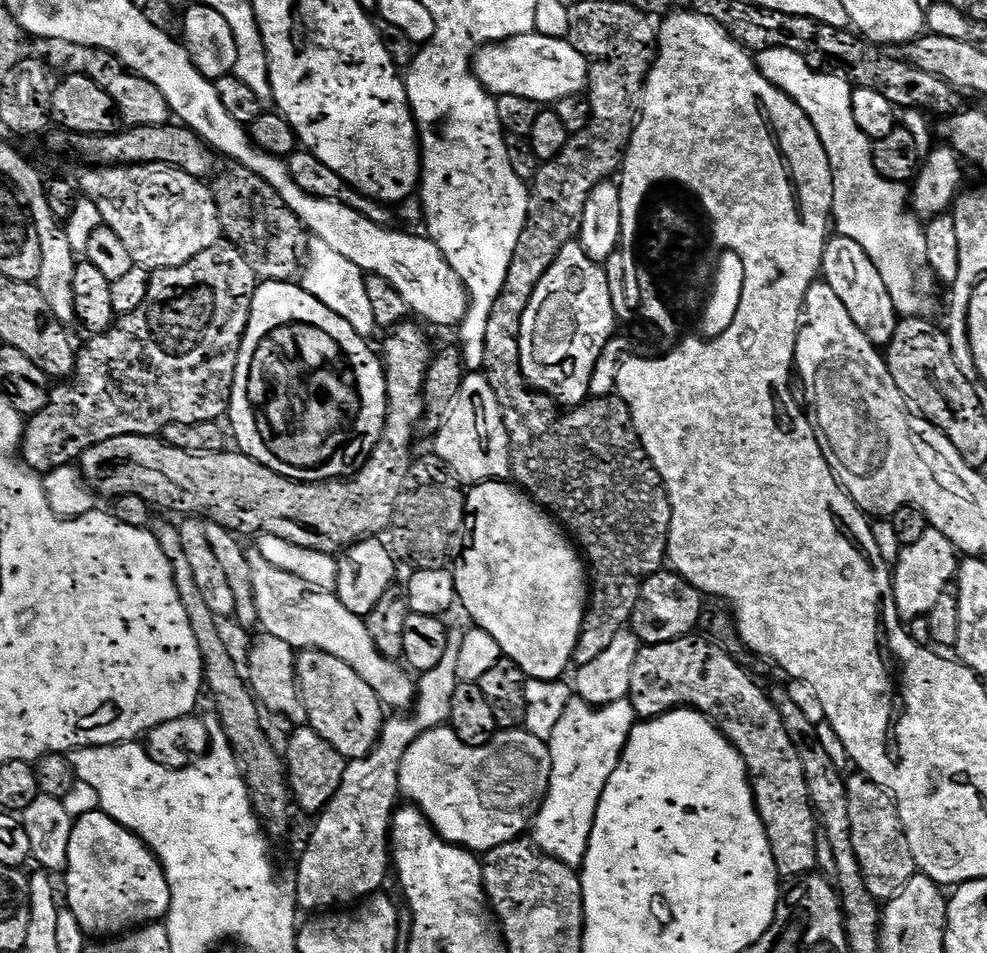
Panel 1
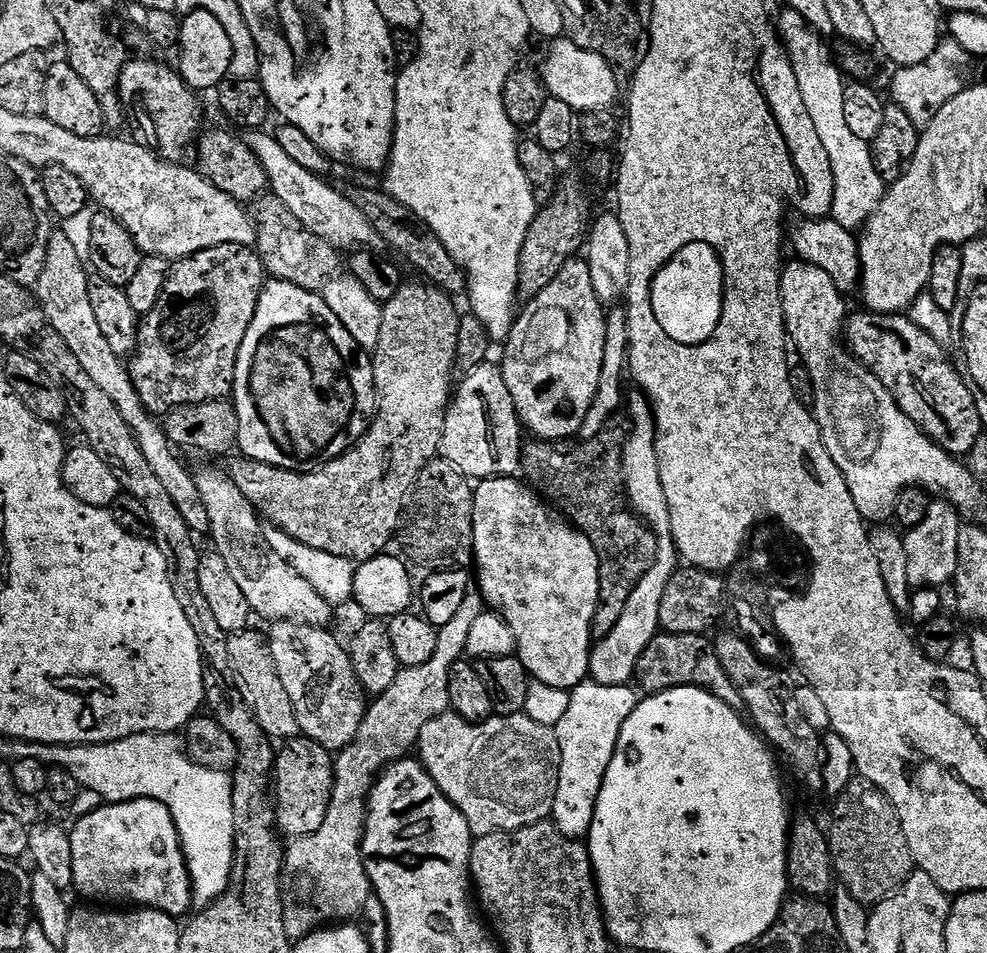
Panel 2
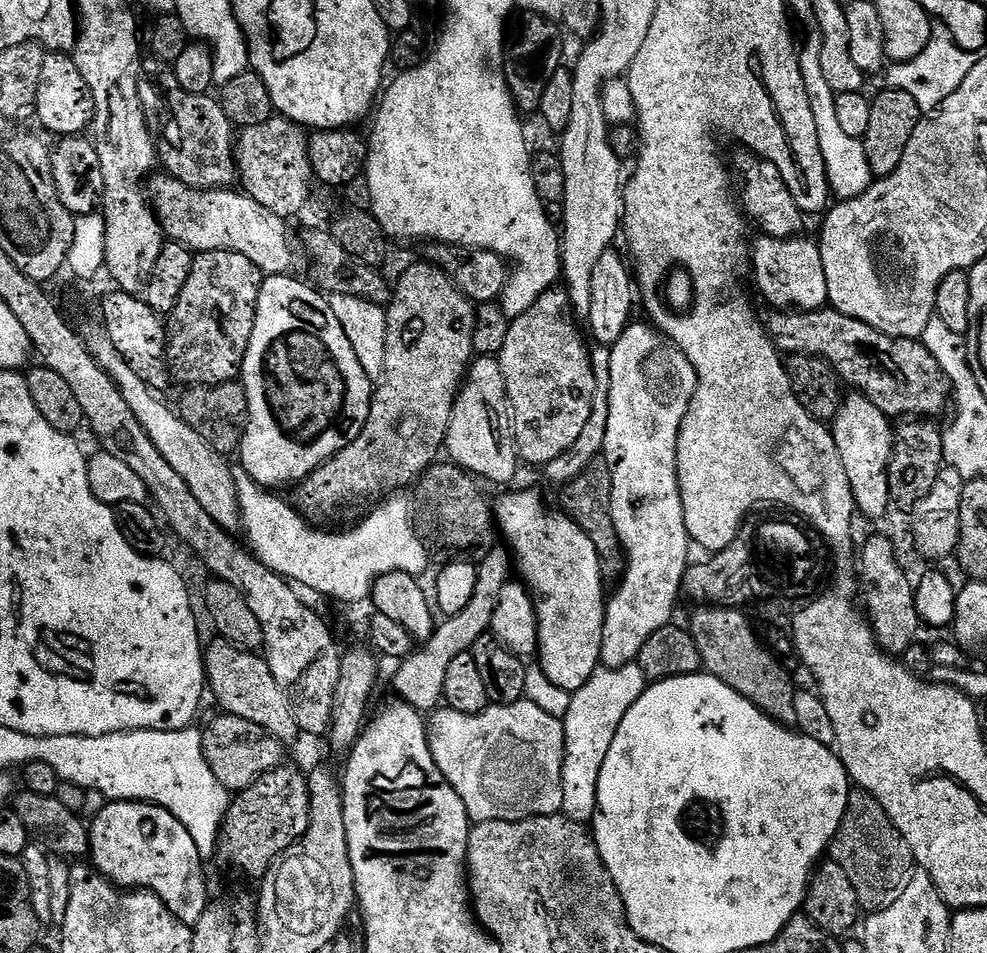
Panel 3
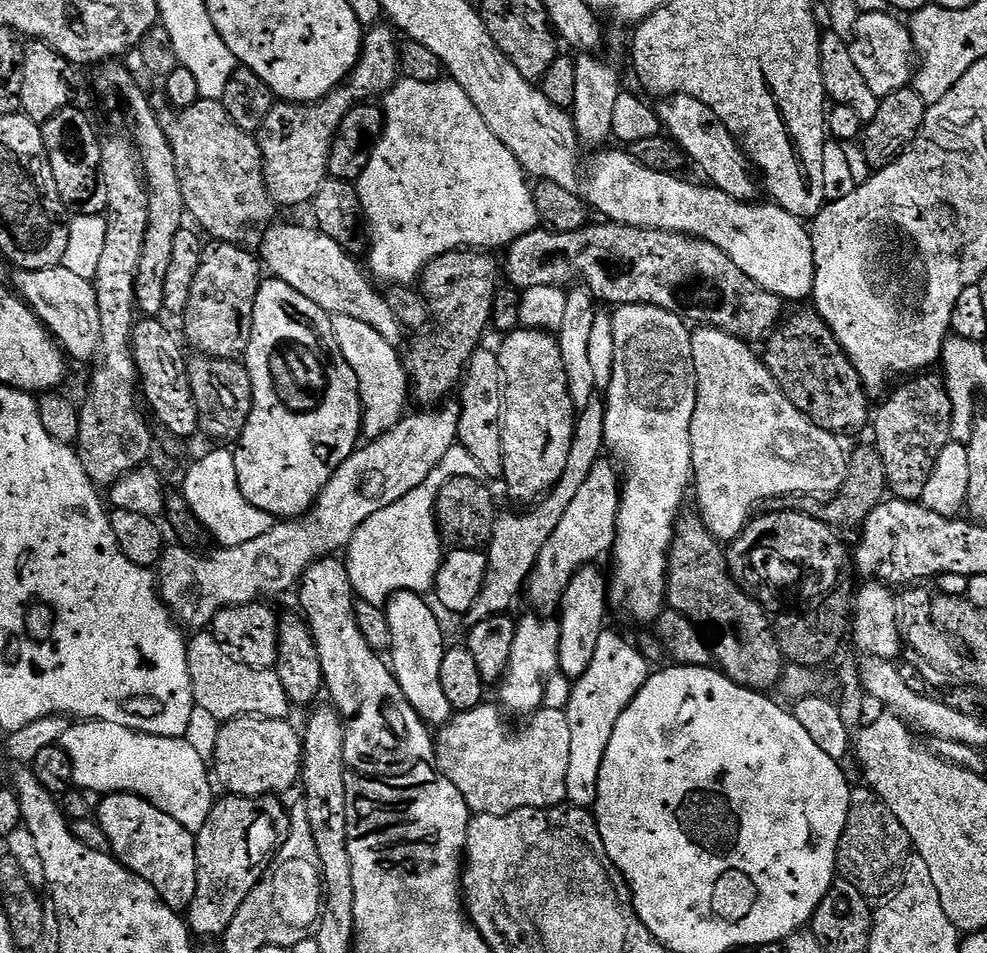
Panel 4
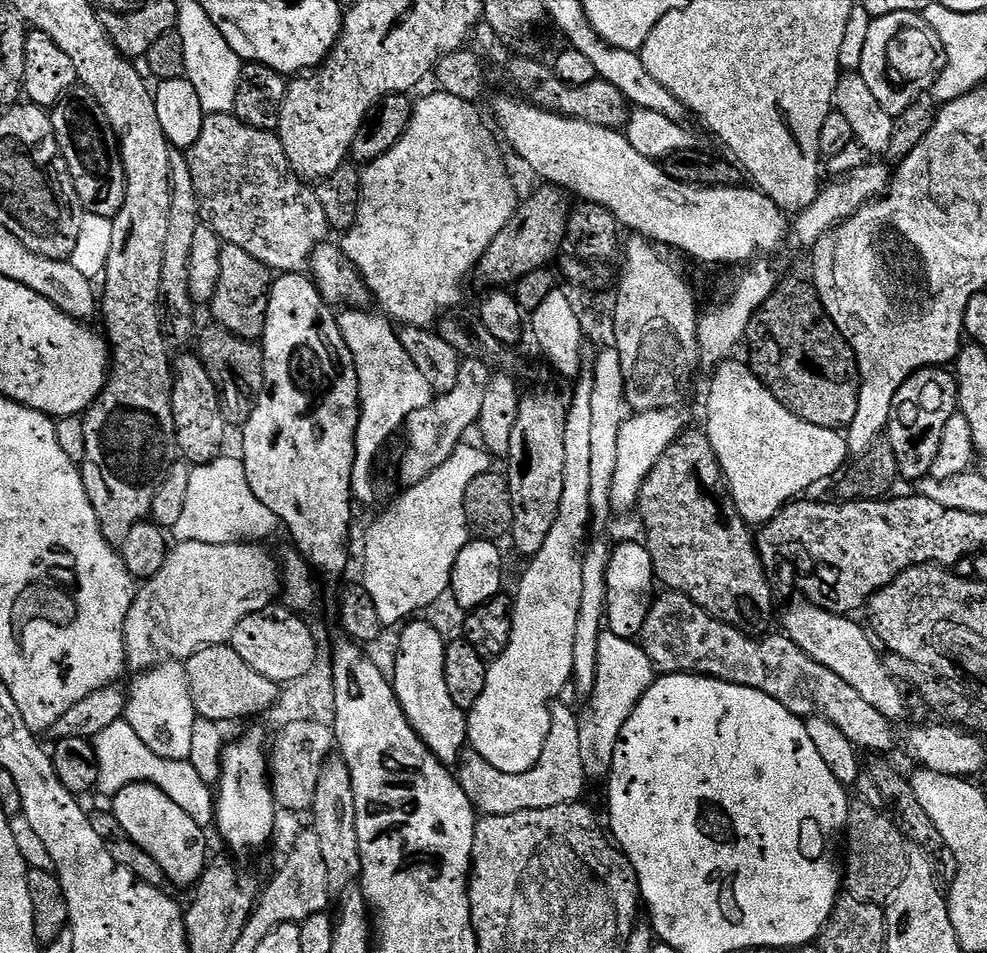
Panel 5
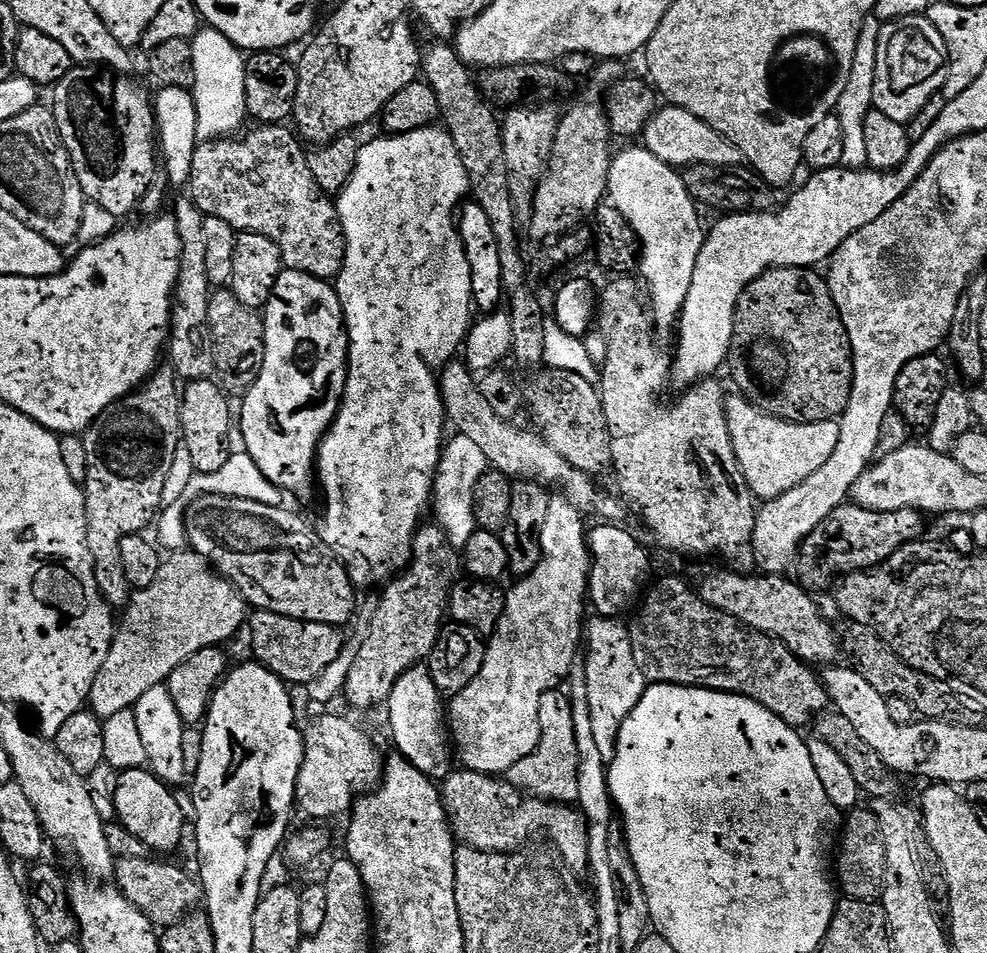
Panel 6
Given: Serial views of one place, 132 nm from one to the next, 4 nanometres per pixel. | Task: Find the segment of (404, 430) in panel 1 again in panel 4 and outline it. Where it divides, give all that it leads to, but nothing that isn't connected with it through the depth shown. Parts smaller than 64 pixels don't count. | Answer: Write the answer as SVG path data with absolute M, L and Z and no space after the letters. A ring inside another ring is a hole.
M461 250L458 252L447 252L438 257L433 264L429 264L424 270L422 277L422 292L430 301L431 307L440 315L440 329L433 336L420 340L412 357L407 357L406 367L410 373L410 392L420 406L436 406L443 396L452 392L452 387L461 383L465 375L468 363L472 356L481 347L480 339L484 331L489 330L490 321L493 319L493 304L496 294L502 284L502 264L499 259L495 260L493 253L488 250Z

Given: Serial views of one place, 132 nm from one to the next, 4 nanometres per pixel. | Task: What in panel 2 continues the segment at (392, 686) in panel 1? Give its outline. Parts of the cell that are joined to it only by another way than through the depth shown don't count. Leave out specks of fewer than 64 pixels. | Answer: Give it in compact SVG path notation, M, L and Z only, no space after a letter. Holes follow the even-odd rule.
M204 468L201 472L197 471L195 473L196 485L202 494L202 502L206 505L206 514L210 514L210 526L208 527L208 532L210 533L210 537L212 536L211 547L218 554L222 554L222 558L226 561L226 570L230 570L230 575L236 579L238 587L242 589L242 594L246 594L246 602L251 606L253 613L255 613L257 617L261 616L262 619L268 620L267 622L275 622L277 620L297 620L299 624L309 624L315 628L323 628L331 625L332 612L334 612L333 605L328 604L326 598L322 598L322 594L318 594L318 590L314 590L314 586L310 586L310 582L298 574L298 570L294 570L285 560L278 558L278 554L274 554L274 550L264 543L265 525L262 523L261 517L258 515L256 508L253 507L242 492L238 490L238 486L235 482L225 475L223 471L220 472L215 472L212 468Z

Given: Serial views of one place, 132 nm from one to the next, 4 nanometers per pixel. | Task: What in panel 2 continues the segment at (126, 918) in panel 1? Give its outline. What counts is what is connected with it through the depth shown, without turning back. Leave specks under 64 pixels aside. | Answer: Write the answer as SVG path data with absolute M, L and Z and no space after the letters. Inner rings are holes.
M150 798L124 800L120 804L104 802L72 825L71 887L88 899L85 901L117 900L120 906L153 908L177 918L193 911L192 879L188 877L180 835L170 810L162 802Z

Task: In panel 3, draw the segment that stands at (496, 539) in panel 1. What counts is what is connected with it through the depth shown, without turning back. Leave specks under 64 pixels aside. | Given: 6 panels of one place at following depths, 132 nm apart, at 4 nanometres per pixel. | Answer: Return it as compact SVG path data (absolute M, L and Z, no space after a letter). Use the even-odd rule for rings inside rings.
M508 492L500 501L494 504L494 520L498 525L499 535L502 537L503 543L506 545L511 559L514 561L515 571L520 571L519 579L523 581L529 592L532 593L536 602L536 617L538 618L538 638L540 646L538 649L538 667L544 671L546 678L550 678L550 682L554 682L554 686L562 686L562 690L567 692L576 692L582 686L586 686L586 682L595 674L600 664L600 651L602 650L602 630L604 629L604 613L606 611L606 592L604 596L604 587L606 581L600 563L598 562L598 550L594 550L594 542L590 542L590 538L580 527L574 523L570 517L563 511L551 512L544 505L544 500L536 492Z

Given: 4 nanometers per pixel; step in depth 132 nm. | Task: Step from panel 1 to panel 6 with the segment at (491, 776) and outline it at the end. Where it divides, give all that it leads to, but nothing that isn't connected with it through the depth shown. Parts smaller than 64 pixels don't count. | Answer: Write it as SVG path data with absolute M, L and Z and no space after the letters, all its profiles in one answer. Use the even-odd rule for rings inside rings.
M553 690L542 701L542 731L538 746L506 773L507 783L538 800L572 806L578 798L578 742L574 742L572 703L563 691Z

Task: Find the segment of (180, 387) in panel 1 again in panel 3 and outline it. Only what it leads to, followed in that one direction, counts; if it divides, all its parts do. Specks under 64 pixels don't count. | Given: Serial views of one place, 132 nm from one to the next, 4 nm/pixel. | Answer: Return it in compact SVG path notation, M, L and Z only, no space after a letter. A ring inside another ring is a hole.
M202 252L192 261L190 276L182 286L182 292L171 316L166 320L166 355L168 370L178 385L231 384L241 375L244 355L254 334L256 307L260 297L262 273L246 254L237 252Z

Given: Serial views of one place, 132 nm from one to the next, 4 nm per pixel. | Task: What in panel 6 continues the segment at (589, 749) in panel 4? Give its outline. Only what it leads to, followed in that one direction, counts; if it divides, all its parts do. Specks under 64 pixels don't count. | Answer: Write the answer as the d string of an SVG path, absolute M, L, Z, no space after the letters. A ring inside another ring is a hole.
M611 616L589 619L586 624L586 652L587 648L588 660L583 661L583 666L586 690L590 693L590 726L594 729L594 743L598 745L602 758L610 762L616 753L622 722L626 722L634 706L638 706L646 681L642 670L638 670L638 662L634 662L634 646L630 646L627 623Z

